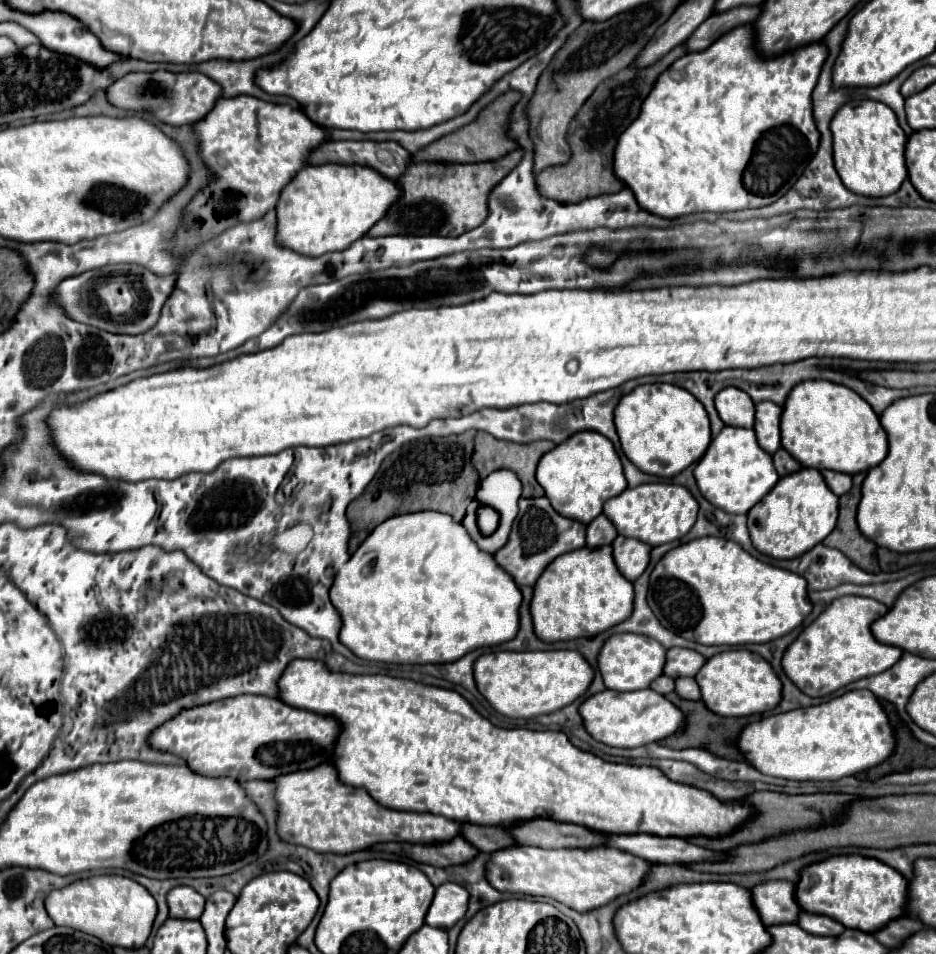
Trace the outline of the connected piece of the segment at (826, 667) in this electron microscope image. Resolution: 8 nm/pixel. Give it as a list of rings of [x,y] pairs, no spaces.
[[[846,595],[834,599],[828,609],[824,609],[808,627],[804,627],[802,633],[786,647],[782,655],[782,669],[786,677],[802,693],[810,697],[824,697],[856,679],[886,671],[902,655],[902,649],[896,649],[892,645],[880,645],[870,635],[872,621],[882,617],[886,611],[888,607],[868,597]]]

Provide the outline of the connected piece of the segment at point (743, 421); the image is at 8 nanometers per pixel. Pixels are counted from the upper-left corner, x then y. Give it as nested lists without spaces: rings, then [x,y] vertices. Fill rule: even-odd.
[[[726,387],[716,397],[716,411],[726,425],[752,427],[754,425],[754,403],[738,387]]]

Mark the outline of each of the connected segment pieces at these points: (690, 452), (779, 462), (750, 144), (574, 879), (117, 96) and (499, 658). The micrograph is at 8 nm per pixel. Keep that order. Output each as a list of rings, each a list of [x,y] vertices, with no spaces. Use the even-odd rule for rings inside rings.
[[[672,383],[640,385],[626,393],[616,411],[614,425],[624,455],[644,473],[674,477],[696,463],[710,445],[710,421],[698,399]]]
[[[778,449],[772,457],[774,457],[774,467],[776,467],[776,471],[778,471],[780,477],[790,475],[790,473],[802,469],[802,465],[792,455],[788,455],[788,451],[784,451],[784,449]]]
[[[752,25],[734,27],[728,35],[716,39],[708,51],[688,53],[660,75],[636,123],[618,139],[616,173],[632,187],[640,207],[668,219],[702,211],[726,213],[774,203],[796,183],[818,149],[820,133],[812,115],[812,91],[826,57],[828,47],[822,41],[776,57],[764,57],[754,47]]]
[[[514,845],[492,853],[486,877],[492,887],[510,893],[550,897],[574,911],[592,911],[604,907],[620,895],[640,887],[650,875],[652,863],[616,847],[594,849],[538,849]]]
[[[128,73],[106,89],[108,101],[130,111],[148,111],[168,125],[186,125],[204,119],[222,97],[222,87],[200,73]]]
[[[496,651],[476,659],[474,675],[478,691],[498,713],[512,719],[530,719],[576,701],[588,689],[594,671],[578,651]]]

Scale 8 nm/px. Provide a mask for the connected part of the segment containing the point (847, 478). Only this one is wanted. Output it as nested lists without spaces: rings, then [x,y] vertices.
[[[822,471],[828,487],[836,493],[836,495],[844,495],[850,491],[852,487],[852,475],[844,475],[838,471]]]

